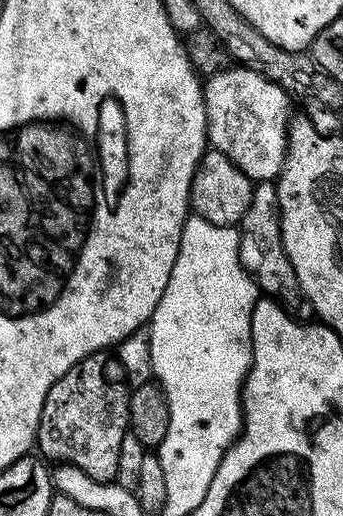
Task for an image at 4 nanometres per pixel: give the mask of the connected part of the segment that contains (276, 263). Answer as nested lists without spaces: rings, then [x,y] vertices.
[[[274,182],[255,183],[253,201],[249,201],[249,209],[245,209],[245,217],[237,225],[239,232],[239,263],[249,272],[255,286],[264,296],[280,303],[289,314],[300,321],[312,318],[310,303],[303,298],[301,281],[297,281],[297,273],[293,273],[293,265],[285,253],[285,245],[281,237],[281,217],[279,216],[279,198]]]

